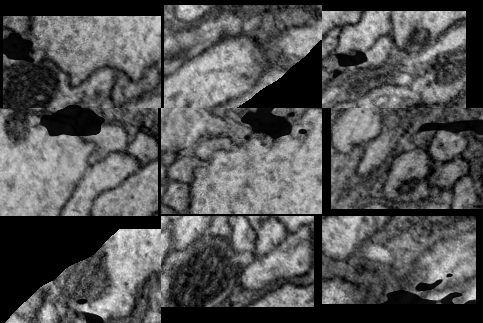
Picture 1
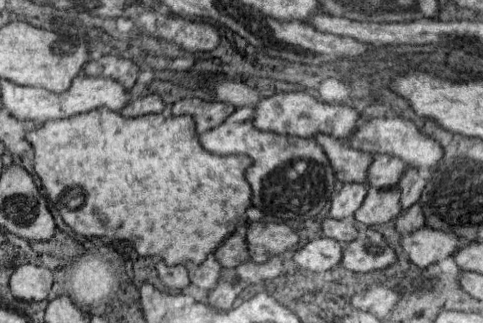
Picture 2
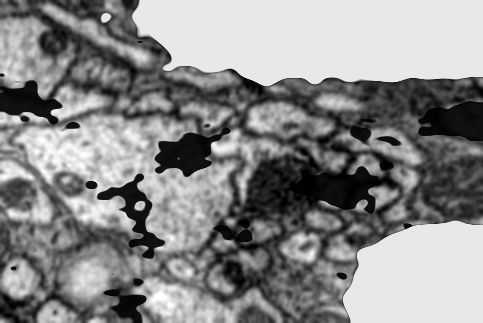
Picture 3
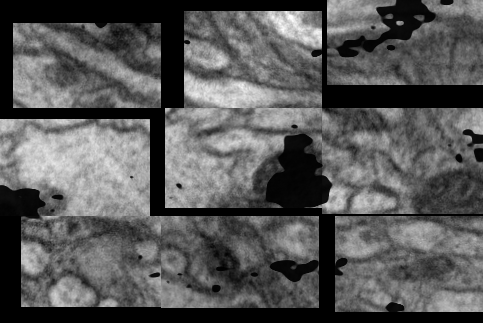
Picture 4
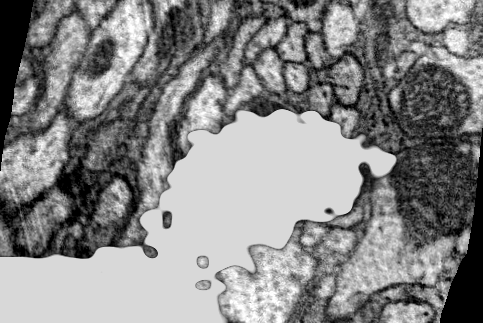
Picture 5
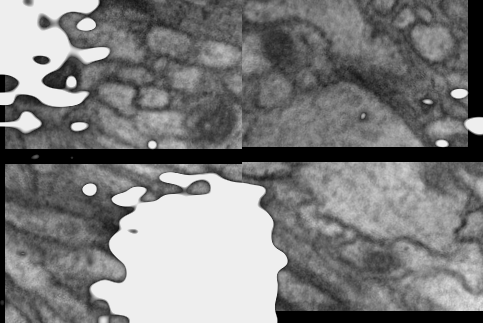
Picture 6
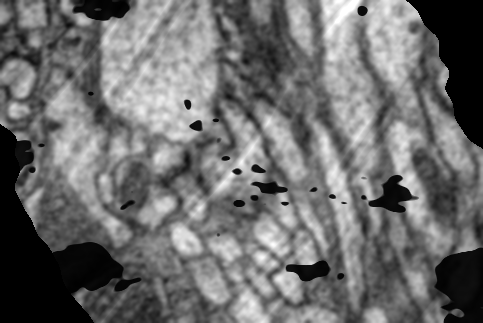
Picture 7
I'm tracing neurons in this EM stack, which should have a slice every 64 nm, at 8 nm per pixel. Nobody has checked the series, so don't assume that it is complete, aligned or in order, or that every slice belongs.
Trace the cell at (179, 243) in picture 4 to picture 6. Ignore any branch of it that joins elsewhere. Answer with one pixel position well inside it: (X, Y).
(305, 78)

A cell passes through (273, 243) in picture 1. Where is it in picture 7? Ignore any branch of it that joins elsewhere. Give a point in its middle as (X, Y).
(270, 236)

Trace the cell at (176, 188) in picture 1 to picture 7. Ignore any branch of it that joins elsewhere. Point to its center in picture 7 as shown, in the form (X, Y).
(166, 158)

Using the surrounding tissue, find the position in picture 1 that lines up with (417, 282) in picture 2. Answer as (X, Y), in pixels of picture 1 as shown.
(360, 188)

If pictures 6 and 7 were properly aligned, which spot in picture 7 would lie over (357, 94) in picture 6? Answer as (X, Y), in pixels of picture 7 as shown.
(111, 95)

